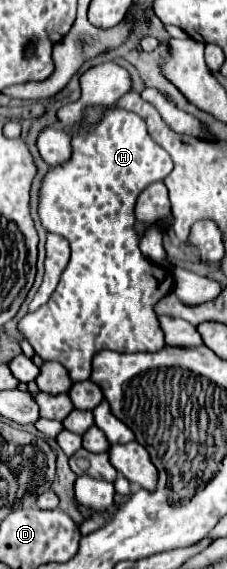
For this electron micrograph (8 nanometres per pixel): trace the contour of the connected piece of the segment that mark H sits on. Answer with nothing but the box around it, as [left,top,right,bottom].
[20,107,174,383]

